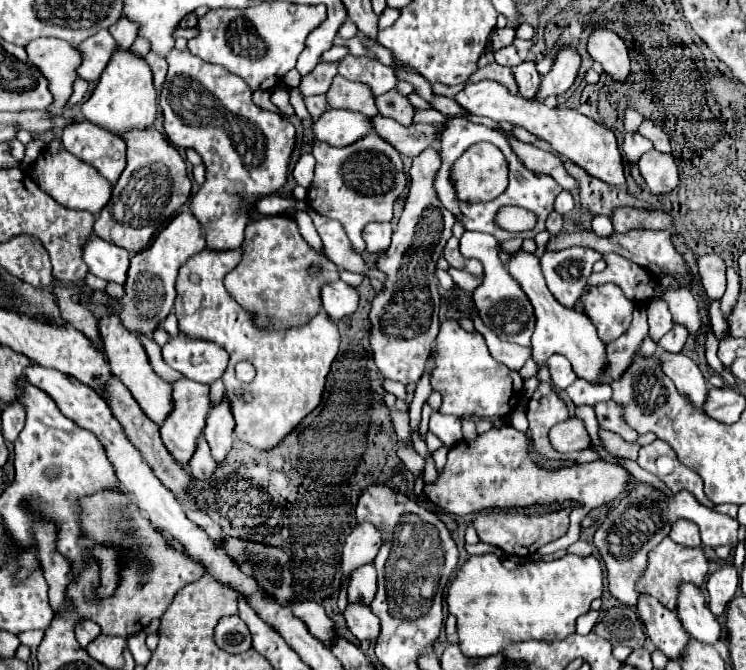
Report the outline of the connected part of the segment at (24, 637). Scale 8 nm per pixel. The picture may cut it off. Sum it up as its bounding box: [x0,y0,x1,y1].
[17,631,43,647]

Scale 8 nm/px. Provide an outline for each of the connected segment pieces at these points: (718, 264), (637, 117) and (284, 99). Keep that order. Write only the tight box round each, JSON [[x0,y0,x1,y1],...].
[[699,253,725,301],[623,107,643,131],[271,90,294,116]]

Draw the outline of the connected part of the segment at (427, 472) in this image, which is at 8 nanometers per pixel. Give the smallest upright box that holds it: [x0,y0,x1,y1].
[424,455,438,485]

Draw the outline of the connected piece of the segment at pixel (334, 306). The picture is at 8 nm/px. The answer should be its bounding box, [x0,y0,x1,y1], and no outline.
[321,281,359,321]

